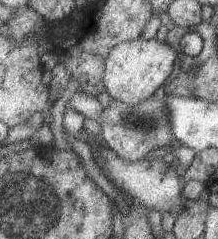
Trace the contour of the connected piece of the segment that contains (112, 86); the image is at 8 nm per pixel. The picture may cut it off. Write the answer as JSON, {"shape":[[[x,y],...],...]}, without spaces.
{"shape":[[[156,37],[151,40],[140,38],[117,45],[110,52],[106,64],[105,84],[107,93],[115,101],[122,100],[124,103],[134,105],[141,104],[149,100],[158,91],[158,87],[162,87],[166,83],[166,79],[174,73],[178,58],[179,53],[174,47],[166,41],[161,42]]]}

